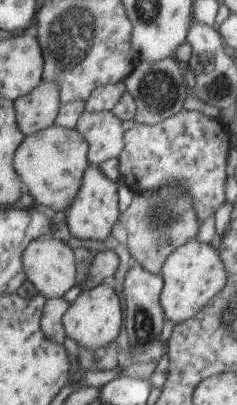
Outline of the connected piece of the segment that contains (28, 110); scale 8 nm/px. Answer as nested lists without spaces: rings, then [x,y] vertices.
[[[45,80],[16,102],[20,127],[27,137],[55,125],[64,104],[60,85],[56,81]]]

